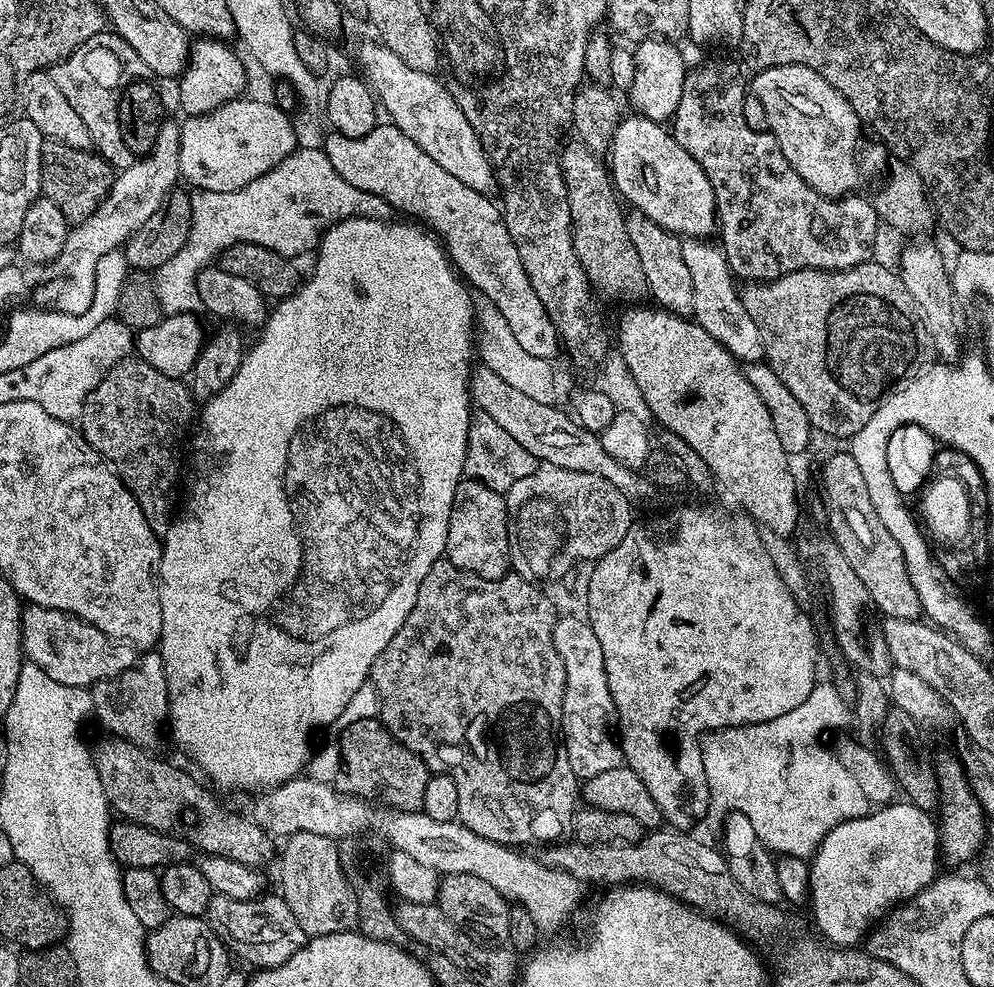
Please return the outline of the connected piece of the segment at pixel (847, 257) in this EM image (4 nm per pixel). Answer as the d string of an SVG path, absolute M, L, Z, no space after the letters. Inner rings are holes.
M712 60L685 75L682 98L670 121L672 135L699 162L706 178L710 178L716 199L718 244L733 273L744 282L767 282L803 268L837 272L839 268L865 263L876 244L878 225L871 199L859 200L856 194L833 198L815 192L786 162L771 132L750 130L746 126L742 114L745 95L746 84L740 81L739 70L724 60Z

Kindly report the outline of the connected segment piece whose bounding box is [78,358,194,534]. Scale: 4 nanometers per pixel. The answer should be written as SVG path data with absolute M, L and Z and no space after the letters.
M139 358L117 362L96 388L90 390L82 406L78 427L86 442L115 468L124 485L134 494L138 506L142 506L142 514L146 514L150 530L157 534L167 532L174 519L172 499L176 496L176 479L180 476L180 447L184 444L184 427L194 420L192 407L192 393L183 379L162 374L162 370L154 370L154 366Z

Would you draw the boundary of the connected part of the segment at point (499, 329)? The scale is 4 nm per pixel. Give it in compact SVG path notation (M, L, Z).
M483 295L474 304L474 342L478 347L479 363L494 370L498 378L503 378L510 386L522 390L522 394L534 398L534 402L550 404L557 399L556 376L552 373L552 364L542 357L526 354L525 350L518 346L518 341L514 338L509 323L502 318L501 311Z

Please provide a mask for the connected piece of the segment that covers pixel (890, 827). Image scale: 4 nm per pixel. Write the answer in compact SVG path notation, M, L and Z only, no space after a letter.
M886 803L867 816L835 824L810 857L812 916L820 927L819 935L829 945L859 945L873 925L905 900L917 896L941 871L937 821L918 806L896 803Z

